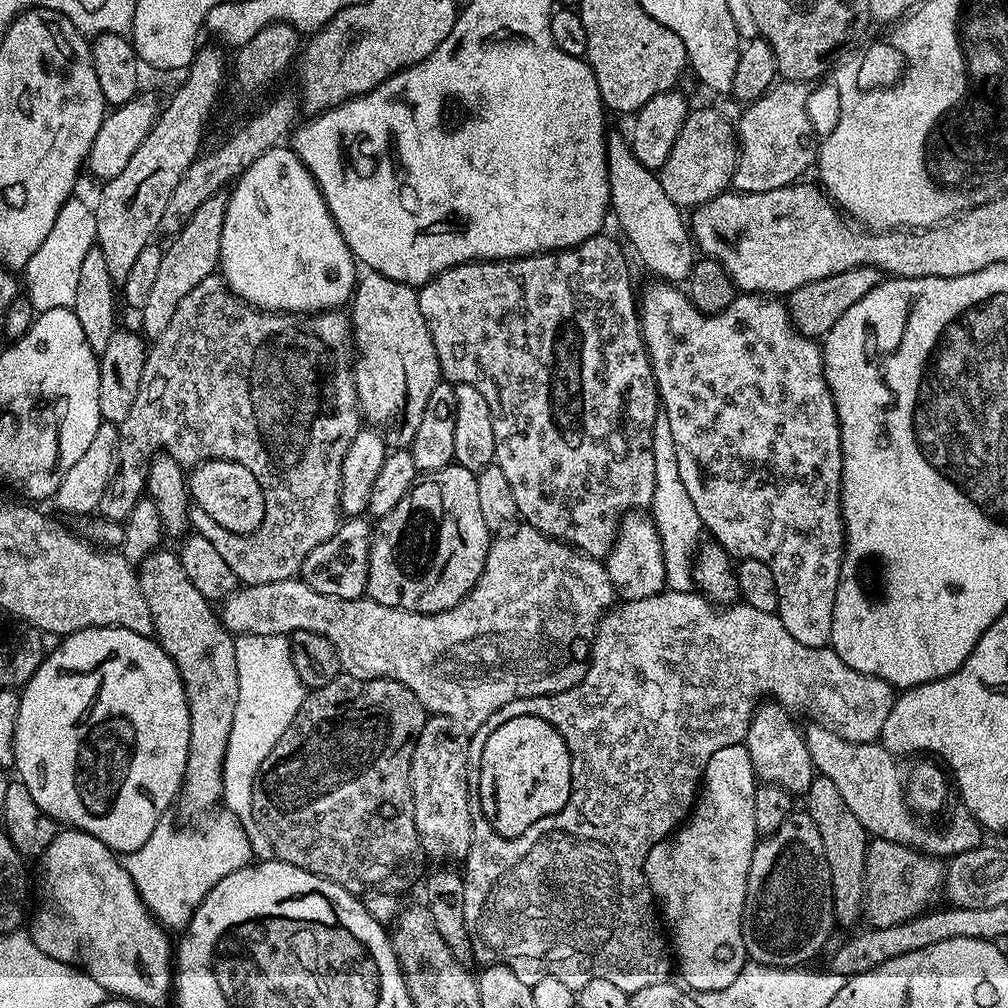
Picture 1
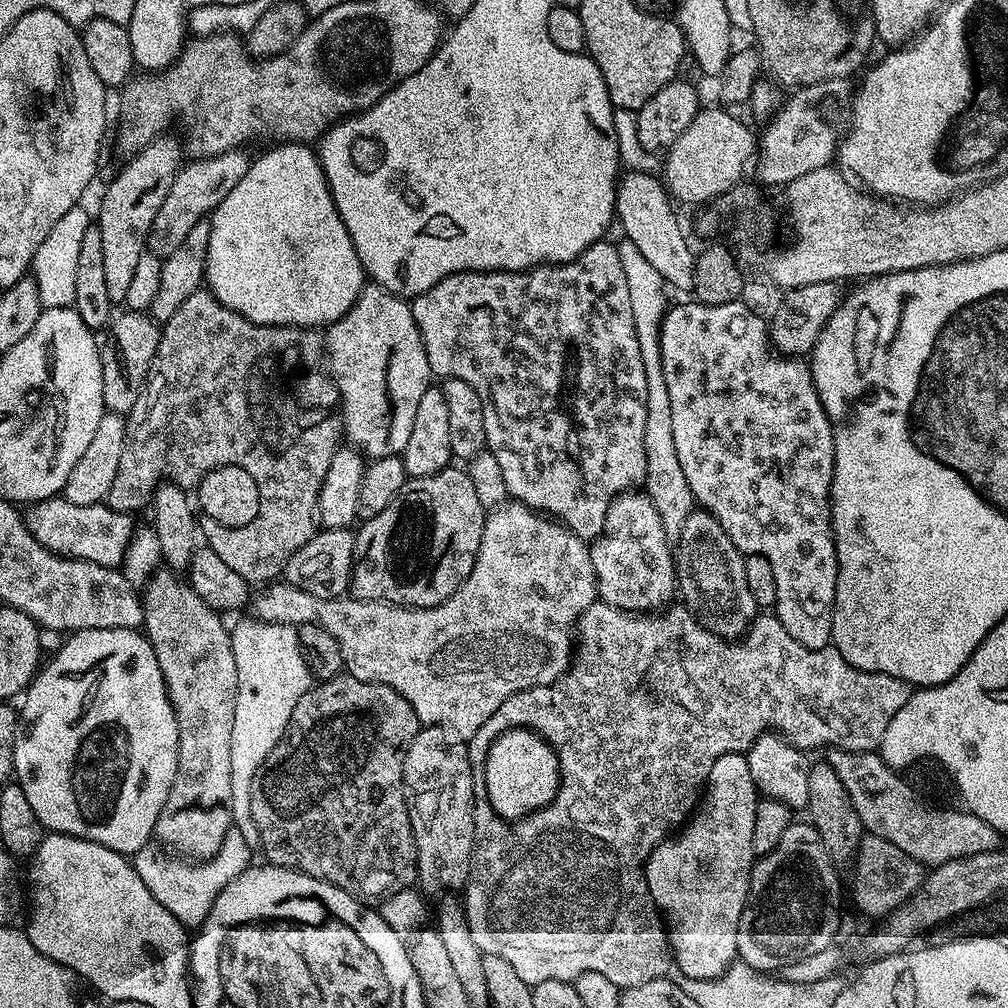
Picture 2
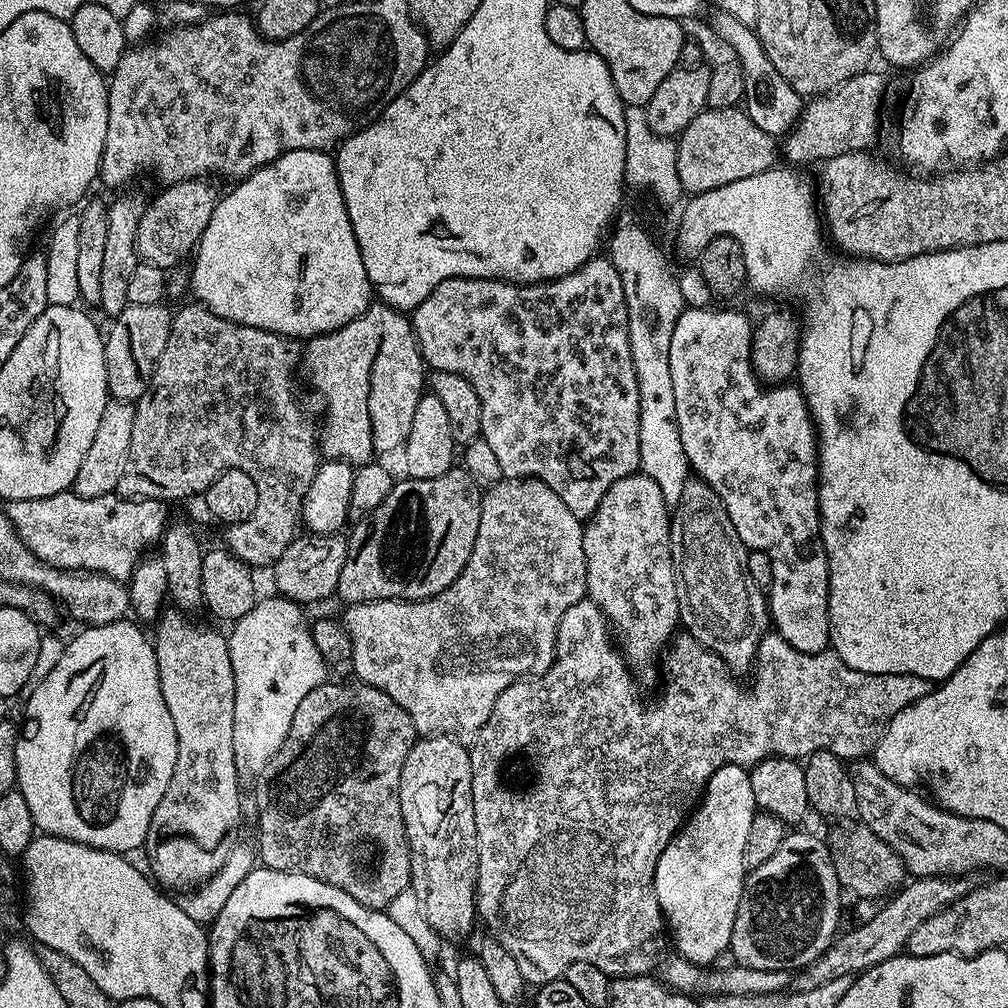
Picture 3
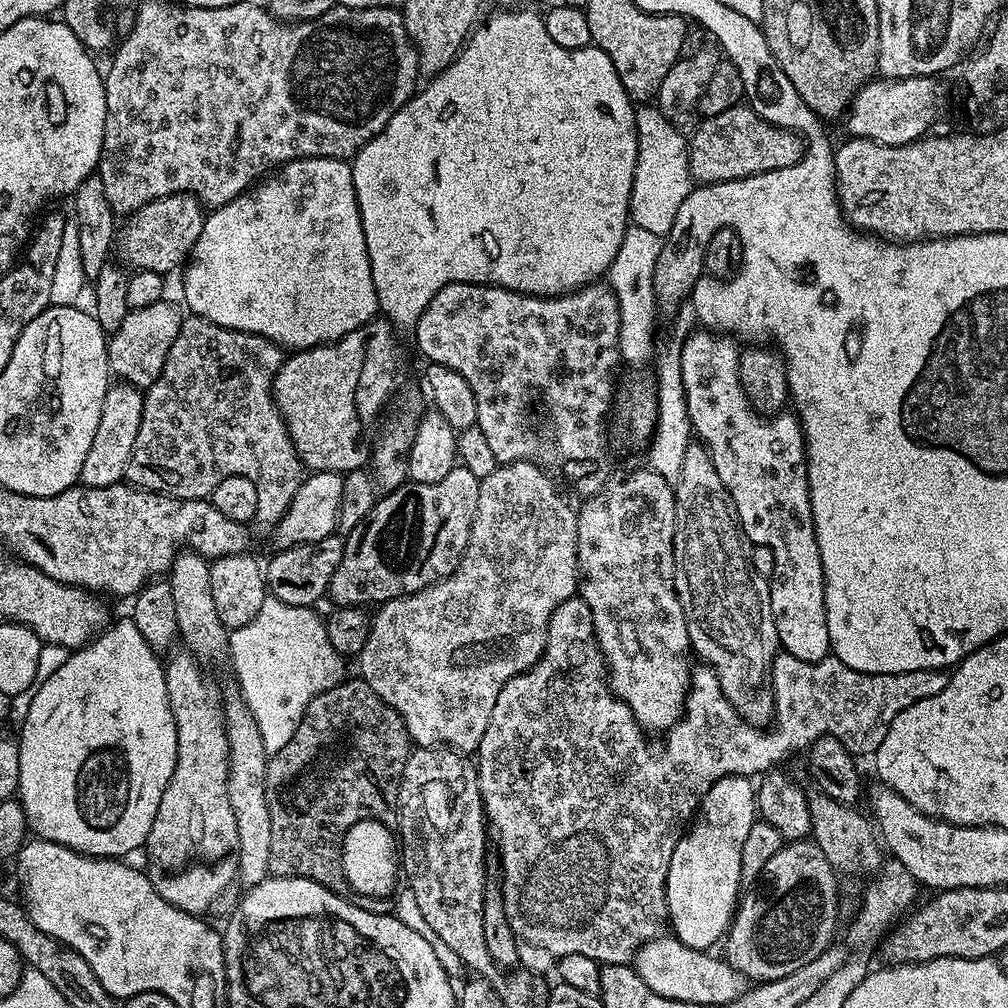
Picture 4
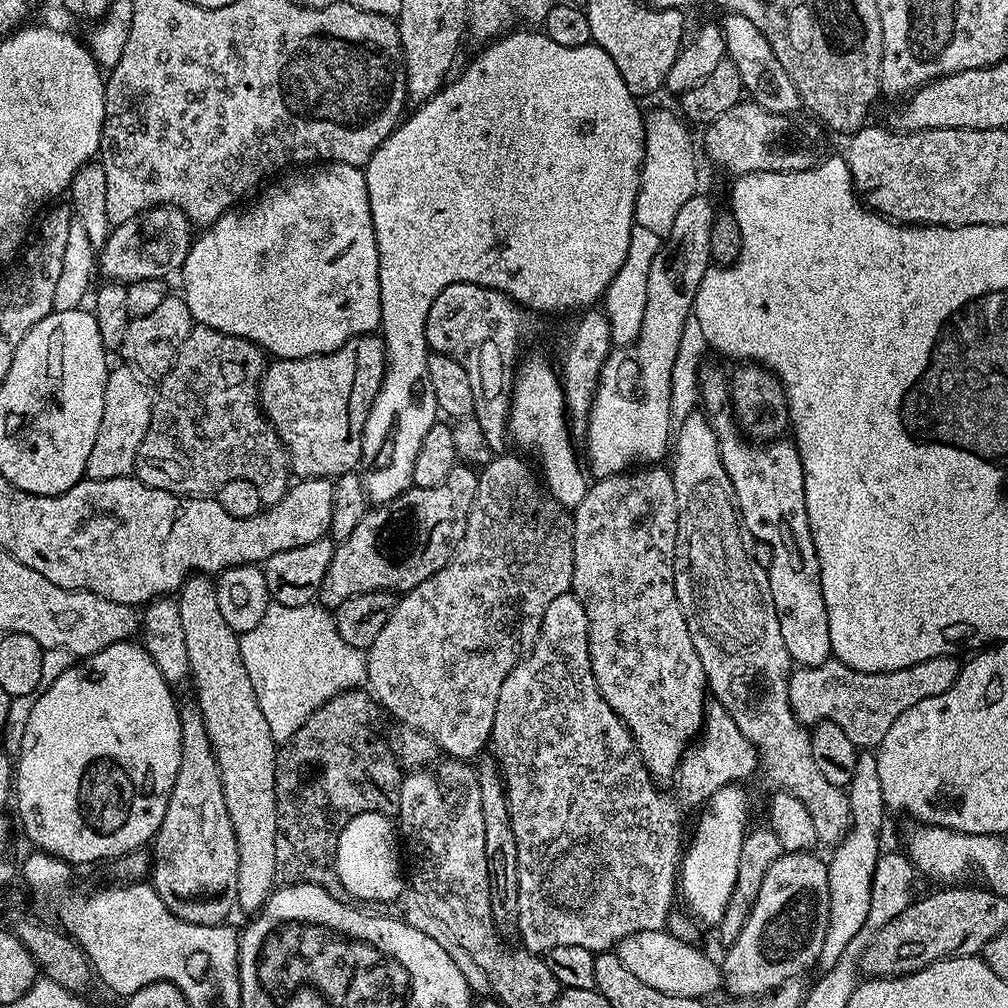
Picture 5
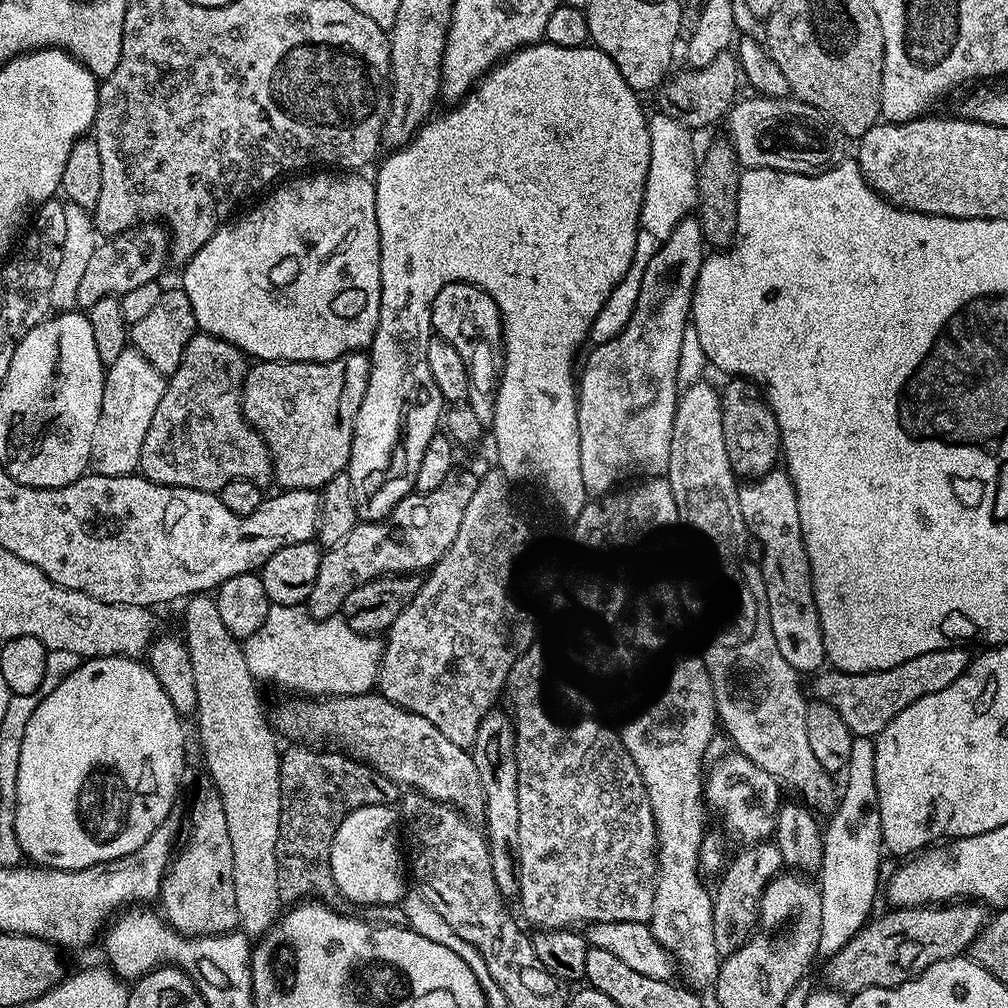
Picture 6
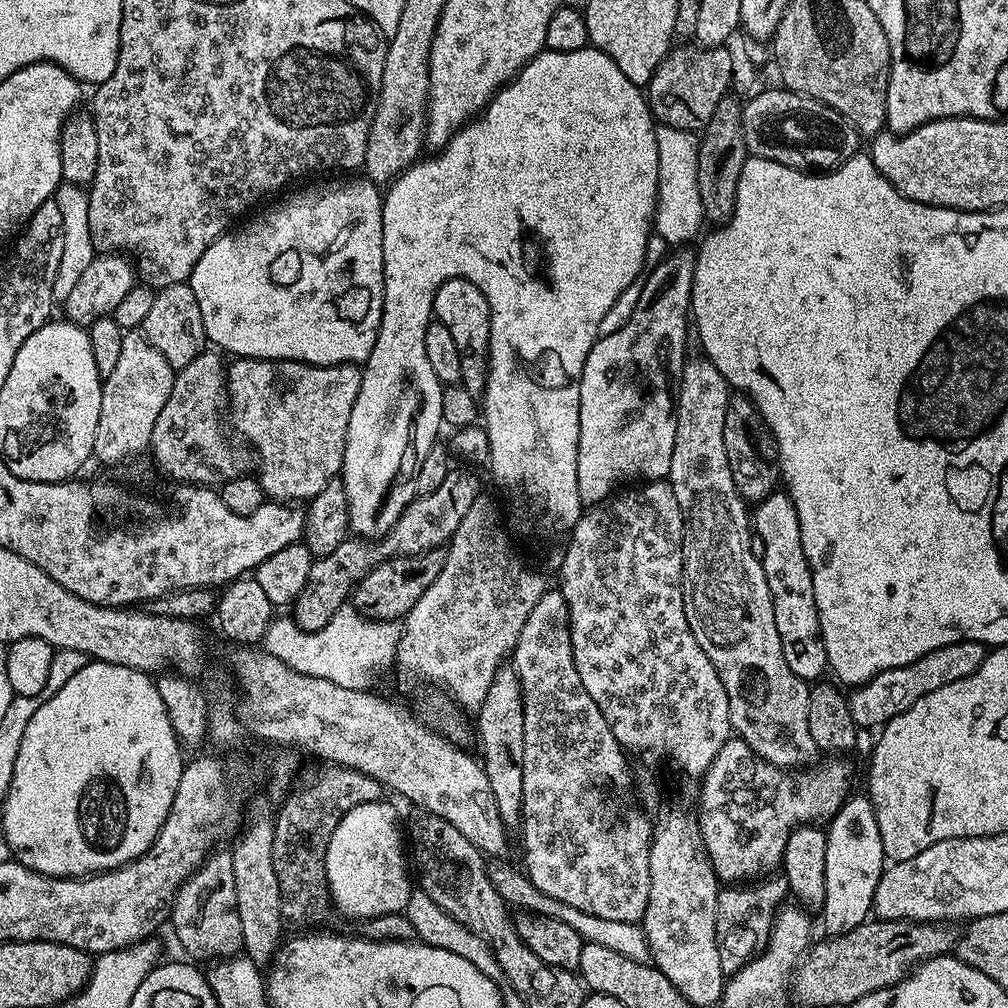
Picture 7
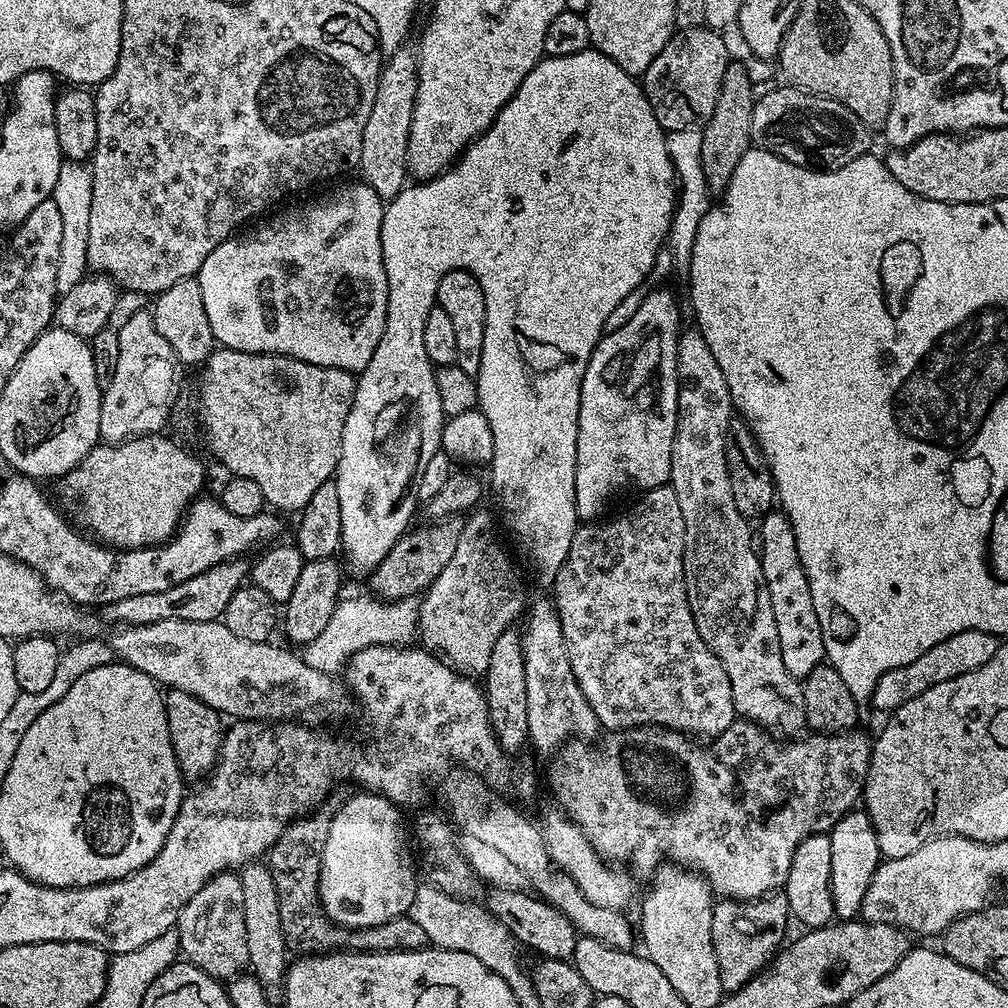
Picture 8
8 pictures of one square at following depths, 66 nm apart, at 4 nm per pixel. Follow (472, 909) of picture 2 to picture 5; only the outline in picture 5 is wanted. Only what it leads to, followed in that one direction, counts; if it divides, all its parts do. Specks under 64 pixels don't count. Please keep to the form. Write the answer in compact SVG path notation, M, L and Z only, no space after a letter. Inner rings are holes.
M573 592L558 594L546 614L542 614L542 626L538 638L527 656L506 674L502 690L498 690L498 706L494 710L494 726L490 737L491 759L504 786L504 797L508 803L508 817L516 843L516 866L518 868L518 936L523 947L529 952L547 954L554 946L586 946L592 953L607 952L615 949L620 940L638 931L663 929L668 923L673 909L673 896L678 890L678 867L682 859L682 840L680 844L680 804L671 800L664 792L655 788L654 778L642 762L640 751L632 741L628 727L621 722L618 714L602 698L596 688L596 679L590 666L588 649L588 623L586 610ZM939 656L938 658L926 658L926 662L918 662L909 668L902 670L890 670L889 672L859 672L850 666L846 666L841 660L829 658L822 662L822 666L813 668L797 667L788 678L788 697L792 712L796 719L805 726L815 726L824 720L834 722L834 726L840 726L846 738L856 744L860 750L875 750L880 747L882 738L886 738L886 730L903 714L910 710L910 706L918 706L922 698L934 698L934 694L942 694L942 690L950 690L950 686L958 678L962 667L961 661L956 656ZM718 703L707 705L704 713L704 727L698 739L689 747L680 761L674 785L688 804L703 805L716 791L727 784L744 782L744 779L758 768L756 747L734 726L734 718Z

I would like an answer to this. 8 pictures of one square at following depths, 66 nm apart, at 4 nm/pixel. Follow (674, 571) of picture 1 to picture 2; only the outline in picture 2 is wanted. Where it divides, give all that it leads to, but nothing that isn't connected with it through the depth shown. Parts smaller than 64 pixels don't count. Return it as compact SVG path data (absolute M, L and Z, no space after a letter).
M621 239L617 243L619 257L622 263L622 270L625 271L626 280L629 283L630 304L633 307L635 334L638 336L639 349L642 355L642 366L646 366L646 478L643 487L646 489L649 498L654 502L654 508L662 518L662 526L669 538L679 537L682 526L686 526L686 518L694 511L694 501L690 482L686 482L686 474L678 462L678 450L674 450L674 429L670 418L670 393L666 390L666 378L662 374L662 358L660 332L661 322L668 309L666 302L666 285L658 270L650 265L638 251L638 246L628 239Z

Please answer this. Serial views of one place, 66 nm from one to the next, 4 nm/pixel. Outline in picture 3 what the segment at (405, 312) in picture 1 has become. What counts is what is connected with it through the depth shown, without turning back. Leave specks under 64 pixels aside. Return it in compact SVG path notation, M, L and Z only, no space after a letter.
M373 302L358 318L346 322L333 332L327 332L321 336L313 336L302 348L302 372L308 375L308 380L324 395L324 429L318 432L318 448L328 460L343 460L345 464L359 466L371 464L377 459L376 452L392 452L403 445L405 438L410 434L410 422L414 419L414 409L418 406L421 396L426 392L426 365L424 357L420 355L420 343L416 340L416 332L412 329L412 321L403 312L390 307L383 302Z

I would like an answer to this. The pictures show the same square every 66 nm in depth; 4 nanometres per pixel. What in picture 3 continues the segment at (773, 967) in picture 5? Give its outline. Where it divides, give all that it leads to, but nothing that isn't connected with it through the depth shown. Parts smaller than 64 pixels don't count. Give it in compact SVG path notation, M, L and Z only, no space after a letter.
M789 831L782 846L771 858L766 858L747 873L740 909L734 918L730 956L735 963L754 970L784 970L795 973L812 964L830 947L838 935L840 895L838 874L832 865L829 845L823 844L812 832Z

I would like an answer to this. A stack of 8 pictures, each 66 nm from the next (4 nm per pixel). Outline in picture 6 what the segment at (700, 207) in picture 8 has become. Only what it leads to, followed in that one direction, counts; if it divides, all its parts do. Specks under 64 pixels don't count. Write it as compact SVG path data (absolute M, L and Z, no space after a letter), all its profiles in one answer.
M661 112L654 114L648 119L651 160L643 192L640 228L650 231L663 242L668 240L678 222L687 219L699 203L696 170L698 150L696 152L694 148L691 129L669 115Z

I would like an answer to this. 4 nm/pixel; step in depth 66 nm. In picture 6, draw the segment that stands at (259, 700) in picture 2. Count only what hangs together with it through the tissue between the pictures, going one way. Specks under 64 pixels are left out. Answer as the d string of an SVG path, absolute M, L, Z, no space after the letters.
M272 604L266 614L266 622L254 630L243 641L246 666L257 682L277 684L289 688L292 694L303 694L308 698L327 698L329 696L367 696L377 687L376 675L380 672L382 644L379 639L359 636L350 630L343 615L337 614L325 620L316 620L303 607L294 604Z

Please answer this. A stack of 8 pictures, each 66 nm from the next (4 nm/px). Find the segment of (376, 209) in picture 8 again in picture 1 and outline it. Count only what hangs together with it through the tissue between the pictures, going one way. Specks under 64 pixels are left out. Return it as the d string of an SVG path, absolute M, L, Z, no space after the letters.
M281 146L266 150L258 162L251 164L249 168L237 176L227 193L228 205L226 206L226 222L222 222L222 248L220 250L219 275L227 284L229 291L242 299L245 303L259 308L261 312L281 312L281 313L318 313L339 309L344 304L351 301L352 293L356 290L358 283L358 261L346 246L346 238L338 230L330 210L326 206L326 198L320 193L320 188L316 185L316 180L310 174L310 170L298 158L298 154L293 152L291 147Z

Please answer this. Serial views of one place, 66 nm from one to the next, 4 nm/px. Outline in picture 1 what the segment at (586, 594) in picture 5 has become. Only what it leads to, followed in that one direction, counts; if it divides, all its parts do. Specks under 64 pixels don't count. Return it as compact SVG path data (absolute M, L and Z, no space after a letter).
M633 510L621 518L620 527L616 529L616 541L606 557L606 567L617 597L625 601L650 598L665 591L666 566L662 558L662 542L651 515Z

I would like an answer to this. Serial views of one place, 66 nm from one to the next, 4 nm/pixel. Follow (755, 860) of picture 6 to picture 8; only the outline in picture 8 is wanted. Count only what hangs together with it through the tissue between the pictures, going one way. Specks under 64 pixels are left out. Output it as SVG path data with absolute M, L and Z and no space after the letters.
M777 890L758 900L726 900L717 899L712 906L712 937L714 938L714 954L718 958L718 970L722 973L722 986L725 993L737 992L743 984L750 982L758 972L763 972L776 953L781 951L785 943L784 931L790 925L788 899L783 891Z

